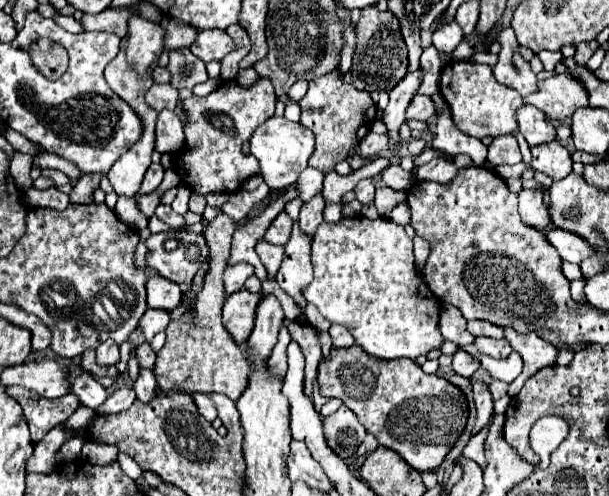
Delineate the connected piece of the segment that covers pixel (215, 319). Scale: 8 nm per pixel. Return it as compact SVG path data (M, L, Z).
M218 215L208 223L204 237L210 247L210 271L204 281L204 289L200 297L196 297L196 317L188 317L188 313L172 321L166 329L166 345L158 351L156 359L156 381L164 393L176 391L192 391L192 393L224 393L232 401L240 397L244 385L248 381L248 359L244 355L244 347L234 343L230 333L224 329L220 313L224 305L224 285L222 271L226 269L228 249L234 233L234 219L228 215Z

